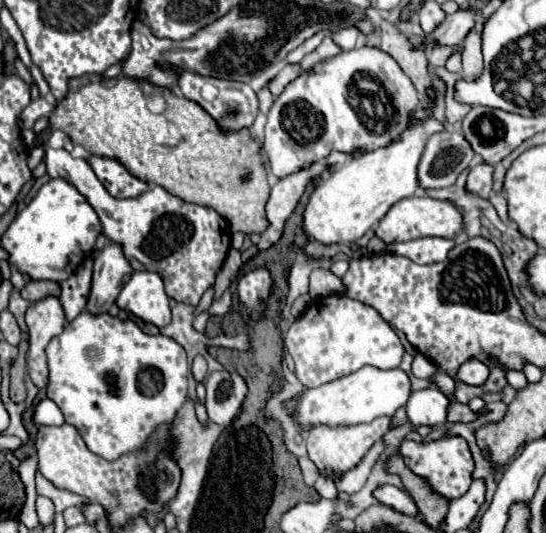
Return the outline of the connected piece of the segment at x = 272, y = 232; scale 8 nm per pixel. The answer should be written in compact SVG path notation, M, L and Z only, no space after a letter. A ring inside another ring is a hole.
M319 161L319 163L311 165L311 169L303 169L303 173L293 173L291 177L283 177L283 179L275 181L275 185L271 187L271 197L265 207L269 225L261 233L261 239L257 243L259 249L269 249L273 243L279 241L279 237L283 233L283 225L289 219L289 215L293 213L295 205L299 203L307 183L311 179L319 177L323 171L325 171L325 163Z

